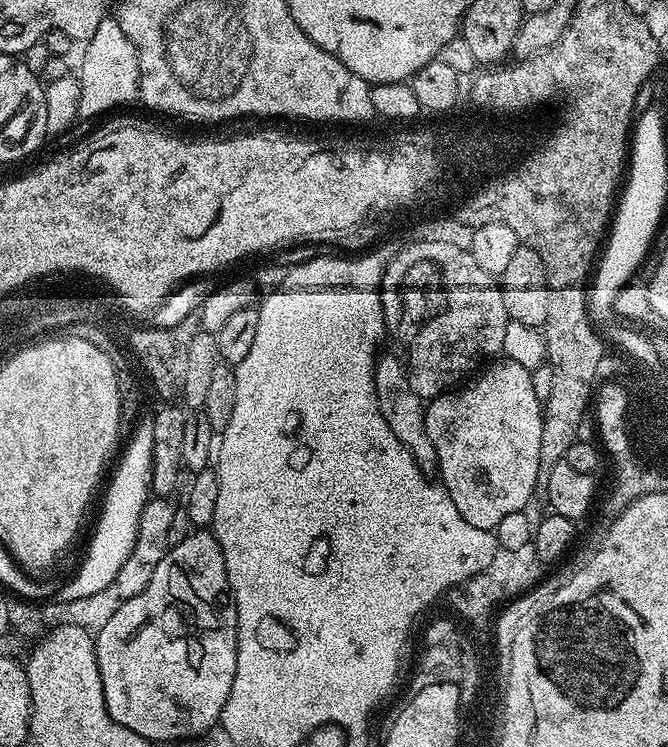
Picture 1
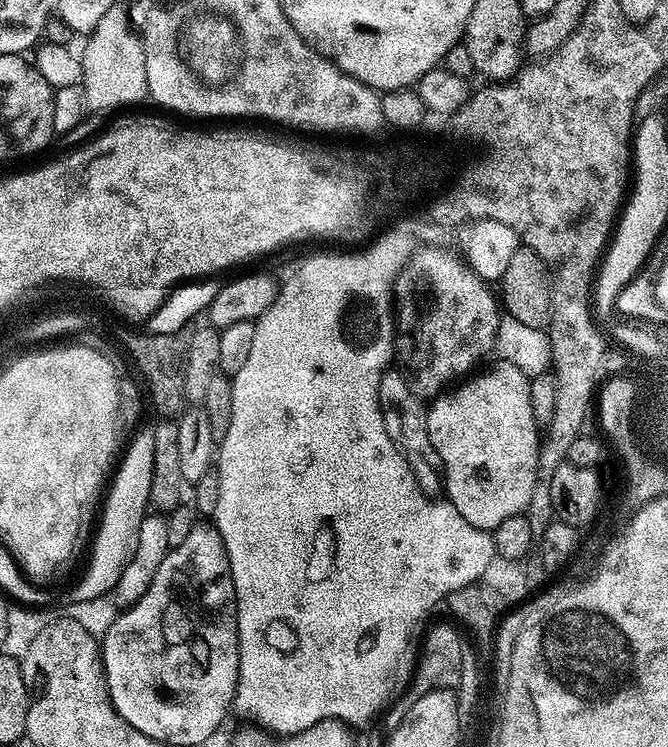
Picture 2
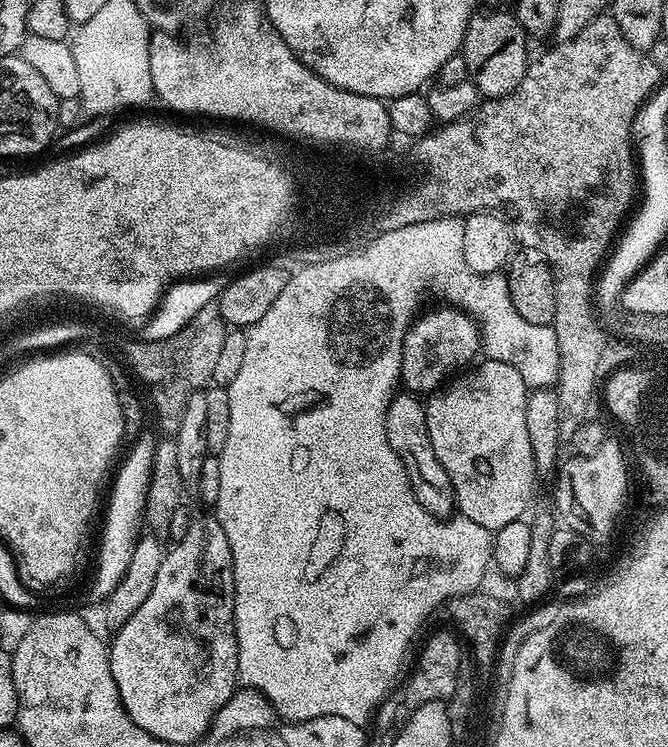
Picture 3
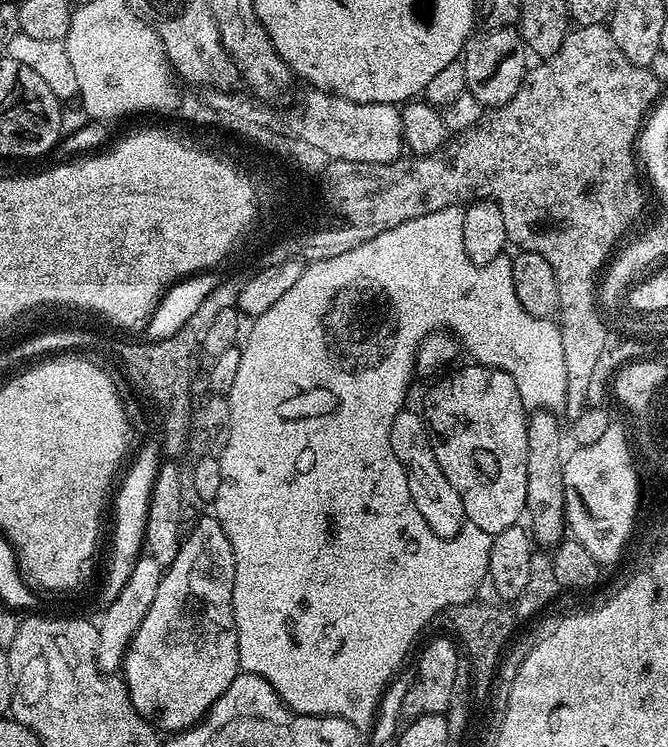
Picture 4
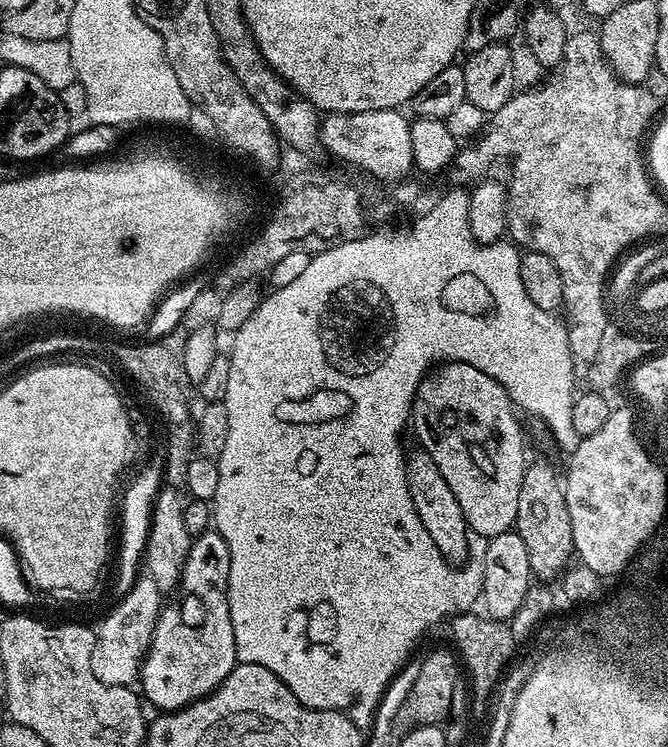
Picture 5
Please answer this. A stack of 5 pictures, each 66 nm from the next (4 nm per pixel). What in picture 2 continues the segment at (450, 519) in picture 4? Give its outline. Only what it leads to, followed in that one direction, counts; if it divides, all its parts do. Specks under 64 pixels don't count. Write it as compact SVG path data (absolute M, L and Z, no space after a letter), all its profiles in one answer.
M399 370L385 372L378 388L382 422L386 426L386 434L390 434L390 442L406 458L418 486L430 498L436 498L442 492L442 469L438 450L434 450L434 442L430 442L428 429L428 404L425 397L414 394L410 390L410 382L406 382L404 373Z

